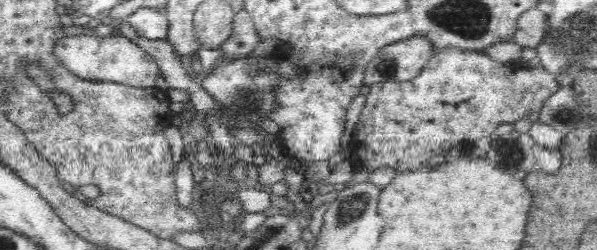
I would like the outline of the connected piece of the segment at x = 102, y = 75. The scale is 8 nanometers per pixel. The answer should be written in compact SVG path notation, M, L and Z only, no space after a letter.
M121 34L109 37L80 35L62 37L54 45L54 57L68 72L84 80L115 82L136 88L152 88L156 84L159 66L154 58L142 51L134 41Z

